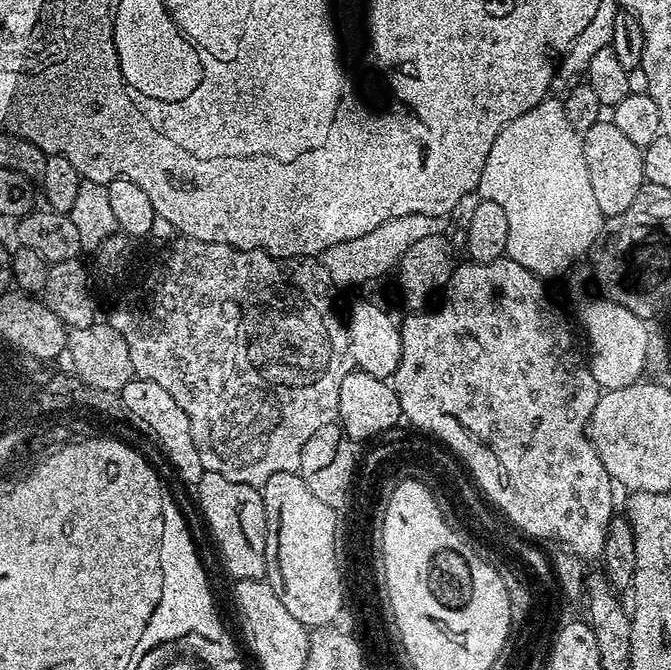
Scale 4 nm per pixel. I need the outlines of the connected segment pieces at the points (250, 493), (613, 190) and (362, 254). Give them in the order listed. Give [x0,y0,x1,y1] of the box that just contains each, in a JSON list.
[[194,472,266,579],[582,118,646,218],[318,214,437,289]]

